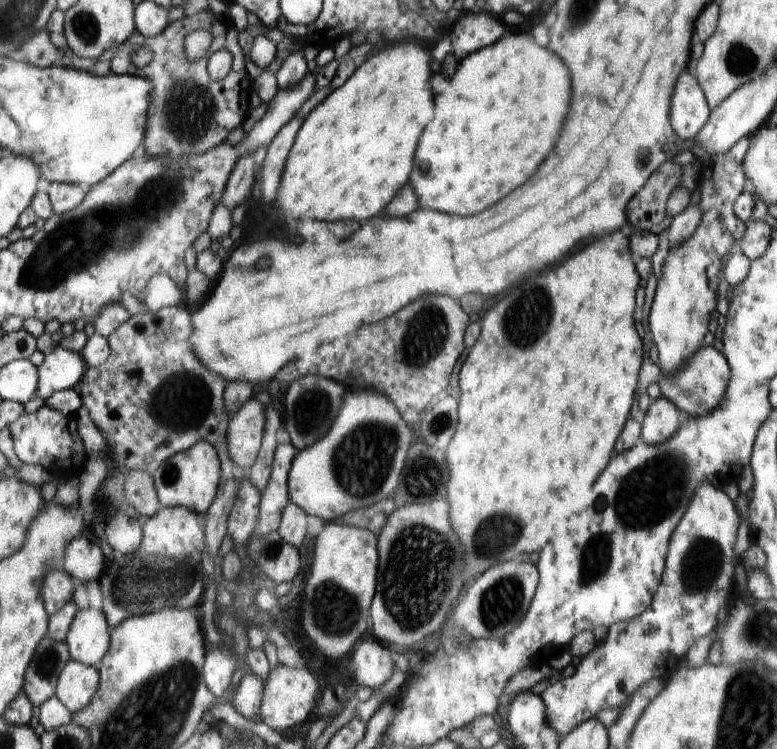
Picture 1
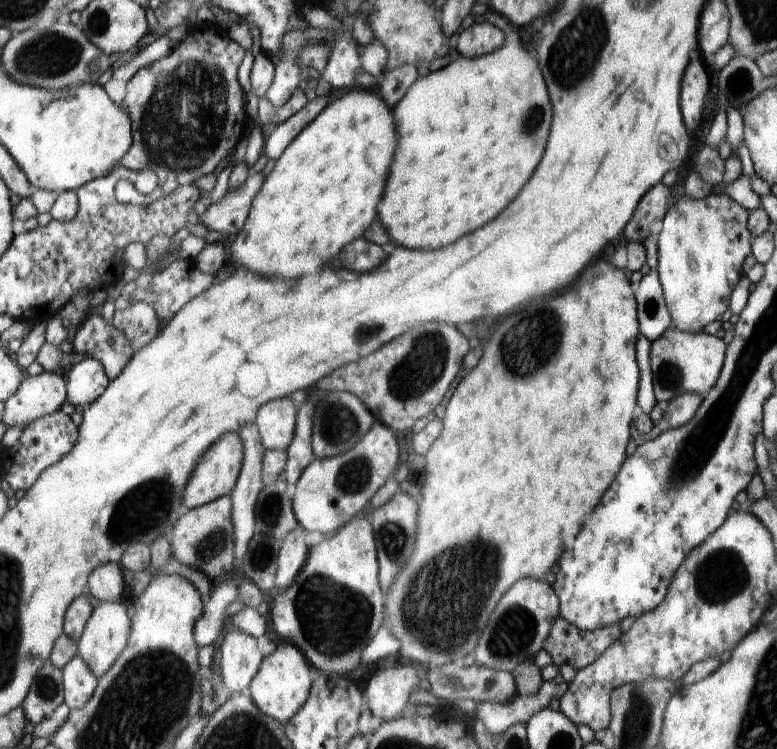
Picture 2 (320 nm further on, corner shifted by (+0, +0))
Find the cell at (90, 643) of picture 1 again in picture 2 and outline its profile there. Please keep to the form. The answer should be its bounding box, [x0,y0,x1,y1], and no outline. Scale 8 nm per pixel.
[77,601,130,678]

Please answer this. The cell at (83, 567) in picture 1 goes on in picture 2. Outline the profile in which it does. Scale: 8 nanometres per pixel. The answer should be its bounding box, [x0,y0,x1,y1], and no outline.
[92,563,125,601]

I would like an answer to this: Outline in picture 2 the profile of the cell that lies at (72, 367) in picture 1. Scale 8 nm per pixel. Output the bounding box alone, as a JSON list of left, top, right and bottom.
[2,371,67,428]

